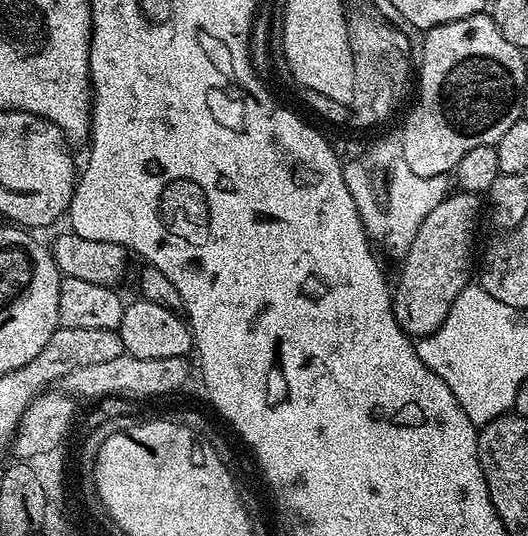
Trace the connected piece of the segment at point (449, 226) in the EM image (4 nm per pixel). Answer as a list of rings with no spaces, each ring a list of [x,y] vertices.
[[[458,190],[431,213],[427,213],[427,221],[415,233],[415,241],[403,253],[405,264],[401,267],[401,276],[397,279],[397,287],[392,288],[393,312],[397,323],[410,337],[434,335],[447,321],[447,313],[451,313],[451,305],[455,305],[455,297],[461,290],[470,286],[469,262],[473,259],[473,234],[477,231],[477,214],[483,207],[481,195],[471,195],[468,191]]]

